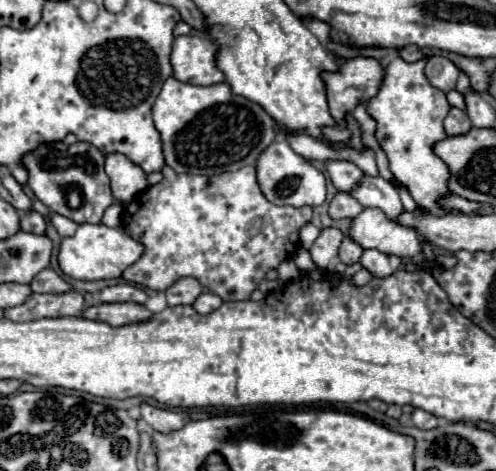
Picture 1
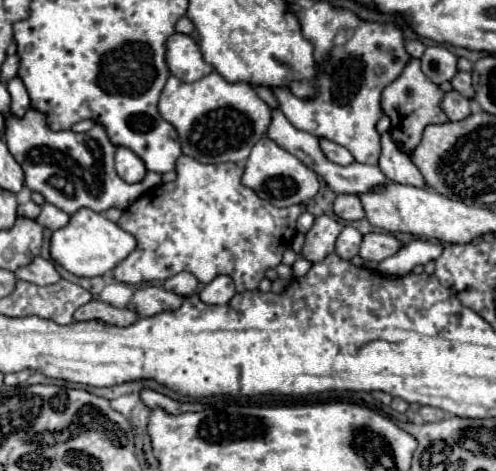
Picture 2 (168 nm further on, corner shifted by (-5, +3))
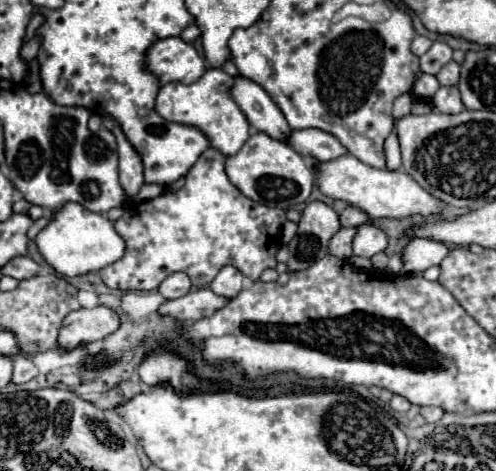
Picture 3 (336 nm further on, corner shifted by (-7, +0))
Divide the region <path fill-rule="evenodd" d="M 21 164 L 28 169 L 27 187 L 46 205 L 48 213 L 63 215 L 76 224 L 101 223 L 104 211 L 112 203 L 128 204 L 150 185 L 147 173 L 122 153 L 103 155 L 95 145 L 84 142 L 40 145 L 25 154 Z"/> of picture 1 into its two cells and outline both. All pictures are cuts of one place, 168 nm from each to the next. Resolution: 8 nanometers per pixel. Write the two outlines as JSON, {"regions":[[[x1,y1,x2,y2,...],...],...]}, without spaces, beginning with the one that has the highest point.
{"regions":[[[49,142,25,154,21,164,28,169,27,187,46,205,50,214,63,215,76,224,101,223,106,208,115,203,110,179,105,173,105,155,95,145]],[[122,153,105,155,105,173,110,179,115,202,128,204,149,187,147,173]]]}

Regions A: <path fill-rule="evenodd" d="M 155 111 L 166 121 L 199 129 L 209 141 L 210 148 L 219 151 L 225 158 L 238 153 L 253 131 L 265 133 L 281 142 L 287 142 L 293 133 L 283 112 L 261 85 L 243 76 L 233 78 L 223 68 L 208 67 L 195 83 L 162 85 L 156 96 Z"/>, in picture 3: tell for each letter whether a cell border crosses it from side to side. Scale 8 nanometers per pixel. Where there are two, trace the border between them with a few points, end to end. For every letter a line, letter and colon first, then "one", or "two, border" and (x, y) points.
A: two, border (234, 78), (234, 85), (229, 91), (230, 94), (253, 130)

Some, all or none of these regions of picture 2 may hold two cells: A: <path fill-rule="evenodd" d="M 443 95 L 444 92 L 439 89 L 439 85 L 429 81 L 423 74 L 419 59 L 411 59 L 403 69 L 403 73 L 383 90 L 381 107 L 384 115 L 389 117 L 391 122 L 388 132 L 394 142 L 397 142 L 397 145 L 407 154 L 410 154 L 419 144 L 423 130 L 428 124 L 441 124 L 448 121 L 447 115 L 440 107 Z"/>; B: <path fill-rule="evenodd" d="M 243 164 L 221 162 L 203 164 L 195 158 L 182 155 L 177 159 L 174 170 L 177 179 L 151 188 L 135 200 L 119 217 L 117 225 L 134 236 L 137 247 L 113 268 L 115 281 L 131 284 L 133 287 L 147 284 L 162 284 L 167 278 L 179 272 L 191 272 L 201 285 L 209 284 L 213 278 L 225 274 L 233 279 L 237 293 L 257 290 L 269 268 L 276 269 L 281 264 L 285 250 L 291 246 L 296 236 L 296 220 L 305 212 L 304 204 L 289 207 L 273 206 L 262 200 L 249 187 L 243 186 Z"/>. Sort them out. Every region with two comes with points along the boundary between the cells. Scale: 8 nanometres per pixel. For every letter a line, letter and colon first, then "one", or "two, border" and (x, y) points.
A: one
B: one

